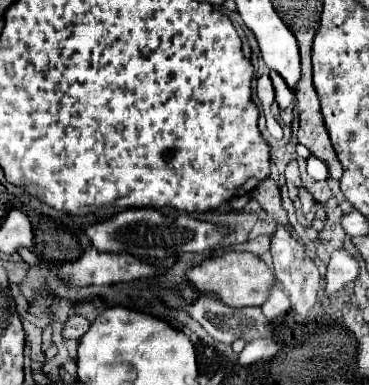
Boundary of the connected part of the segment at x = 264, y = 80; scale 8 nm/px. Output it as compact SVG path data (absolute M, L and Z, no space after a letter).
M264 73L258 77L258 83L256 83L256 93L258 93L258 101L262 105L264 111L270 109L270 105L274 103L274 87L272 87L272 81L270 77Z

